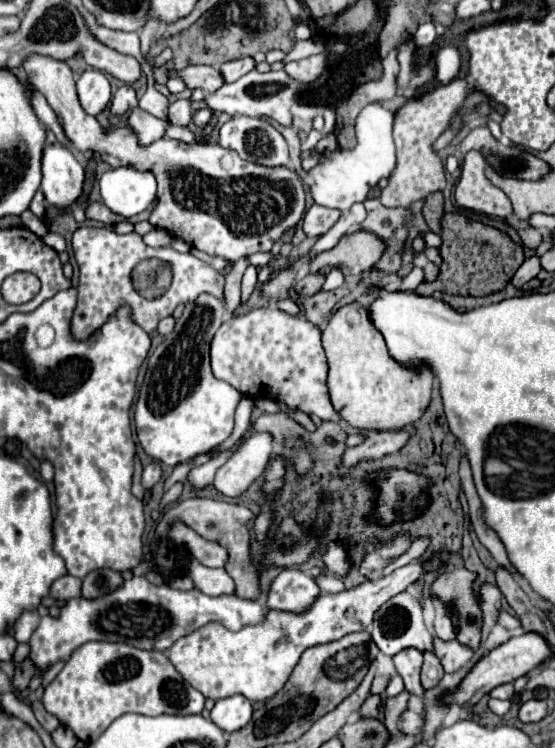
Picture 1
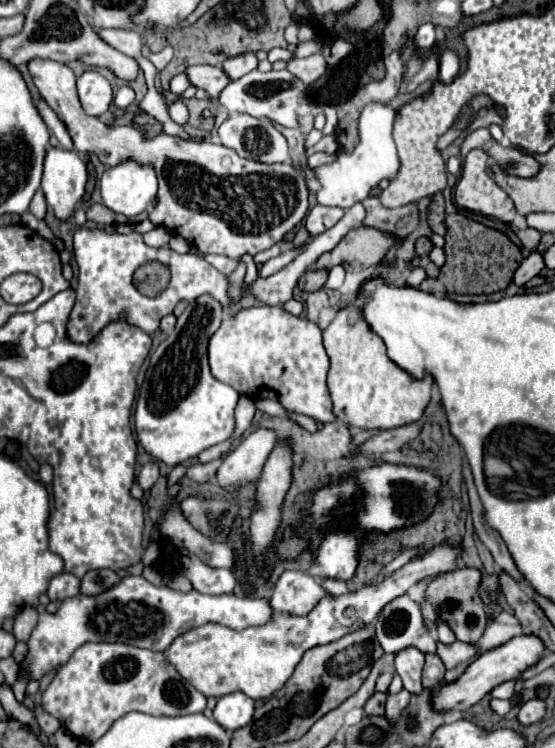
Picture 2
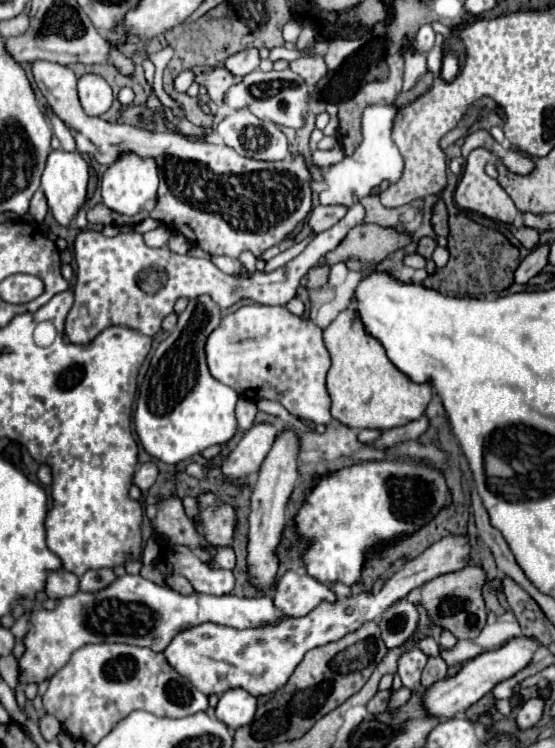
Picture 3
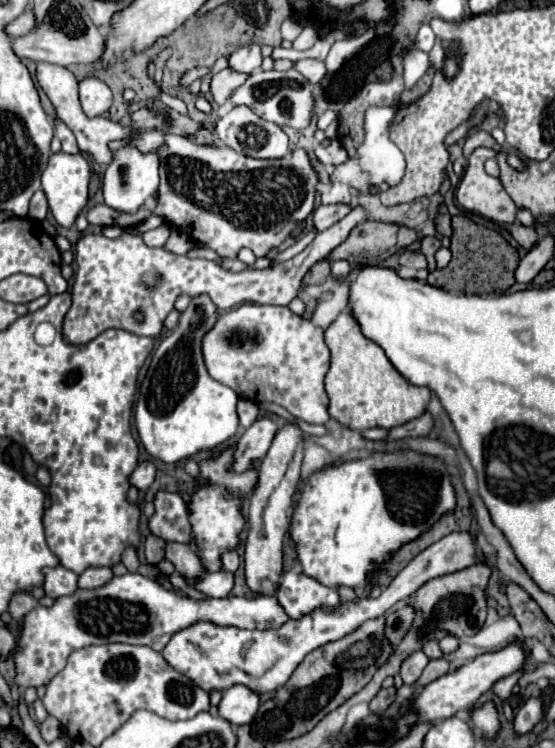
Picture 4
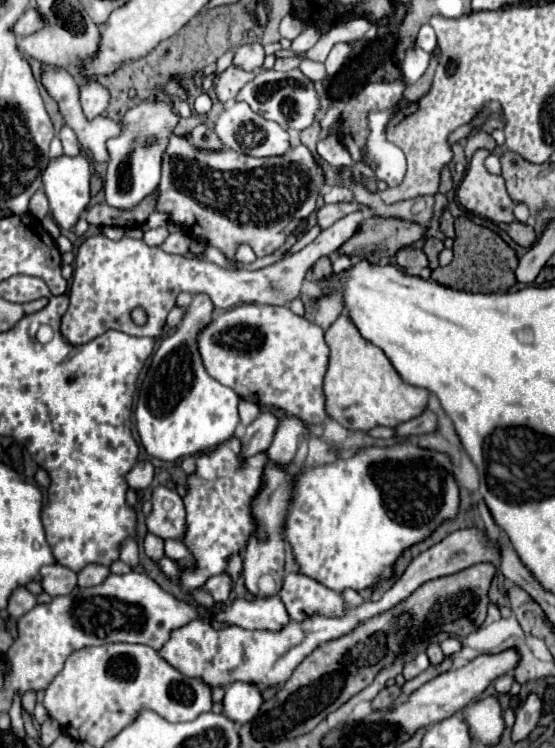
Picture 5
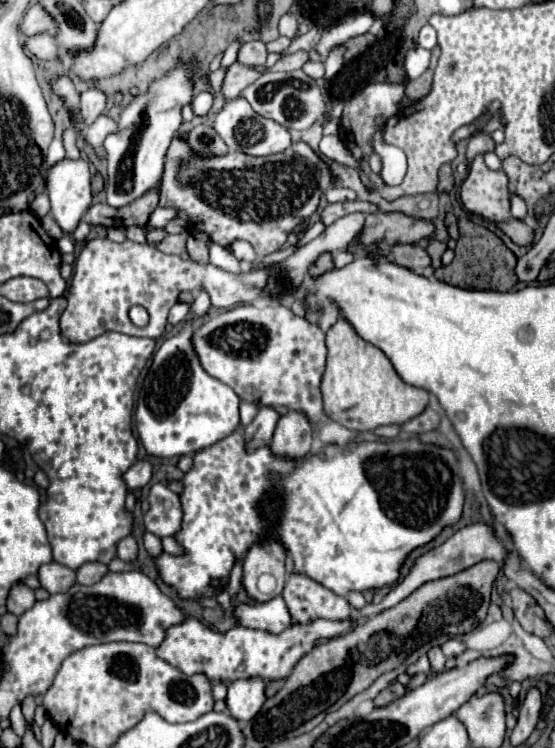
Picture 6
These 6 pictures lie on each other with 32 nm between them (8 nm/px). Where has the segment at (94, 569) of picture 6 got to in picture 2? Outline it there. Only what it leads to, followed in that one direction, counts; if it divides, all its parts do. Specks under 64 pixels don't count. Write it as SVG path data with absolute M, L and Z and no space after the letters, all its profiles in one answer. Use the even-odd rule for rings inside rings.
M92 570L82 578L82 594L96 596L120 582L120 576L114 570Z

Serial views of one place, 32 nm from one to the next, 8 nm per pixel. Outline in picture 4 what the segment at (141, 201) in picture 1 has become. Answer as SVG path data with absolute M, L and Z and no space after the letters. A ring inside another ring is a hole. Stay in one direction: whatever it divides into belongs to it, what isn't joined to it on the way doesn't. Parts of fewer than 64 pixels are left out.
M120 140L120 144L112 144L114 150L114 160L108 166L104 178L102 178L102 194L106 206L132 214L136 212L148 198L156 196L158 190L158 156L152 154L142 154L134 146L128 144L128 140Z

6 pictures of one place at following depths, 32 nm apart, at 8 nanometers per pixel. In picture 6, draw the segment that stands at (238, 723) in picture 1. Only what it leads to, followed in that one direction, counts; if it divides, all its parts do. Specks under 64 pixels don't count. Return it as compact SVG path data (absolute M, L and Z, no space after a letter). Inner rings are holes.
M236 680L232 684L228 684L228 694L226 694L226 708L228 714L238 720L238 722L248 722L252 720L266 696L264 696L264 680Z

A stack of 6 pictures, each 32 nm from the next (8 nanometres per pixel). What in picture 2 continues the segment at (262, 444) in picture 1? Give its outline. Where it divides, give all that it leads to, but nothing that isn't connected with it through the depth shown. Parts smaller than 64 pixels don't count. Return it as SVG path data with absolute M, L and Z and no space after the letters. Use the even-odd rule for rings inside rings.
M262 428L242 438L242 442L224 458L222 466L218 468L216 472L218 486L232 494L238 488L254 482L260 476L270 452L274 450L274 442L276 442L274 430Z

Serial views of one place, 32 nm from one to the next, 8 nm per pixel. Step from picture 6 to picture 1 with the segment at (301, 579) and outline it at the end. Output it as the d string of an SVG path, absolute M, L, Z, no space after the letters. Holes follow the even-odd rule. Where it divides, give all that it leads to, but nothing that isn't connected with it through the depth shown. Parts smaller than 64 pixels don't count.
M284 568L270 582L266 606L284 612L304 612L314 604L318 594L320 588L312 576L296 568Z

